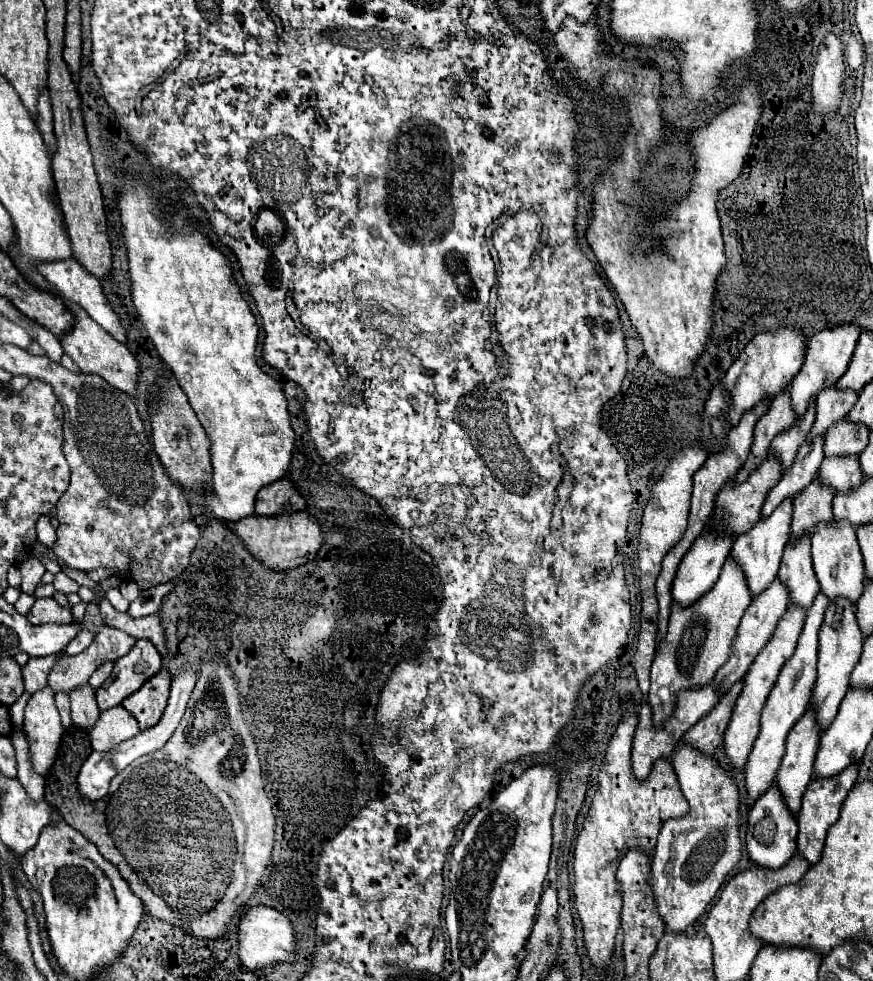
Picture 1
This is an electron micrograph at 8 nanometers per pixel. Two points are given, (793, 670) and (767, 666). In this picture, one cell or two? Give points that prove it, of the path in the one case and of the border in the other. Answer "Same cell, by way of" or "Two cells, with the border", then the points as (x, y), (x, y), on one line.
Two cells, with the border (754, 745), (760, 732), (760, 719), (763, 708), (781, 673), (781, 668), (795, 653), (799, 636), (803, 631), (806, 611)

